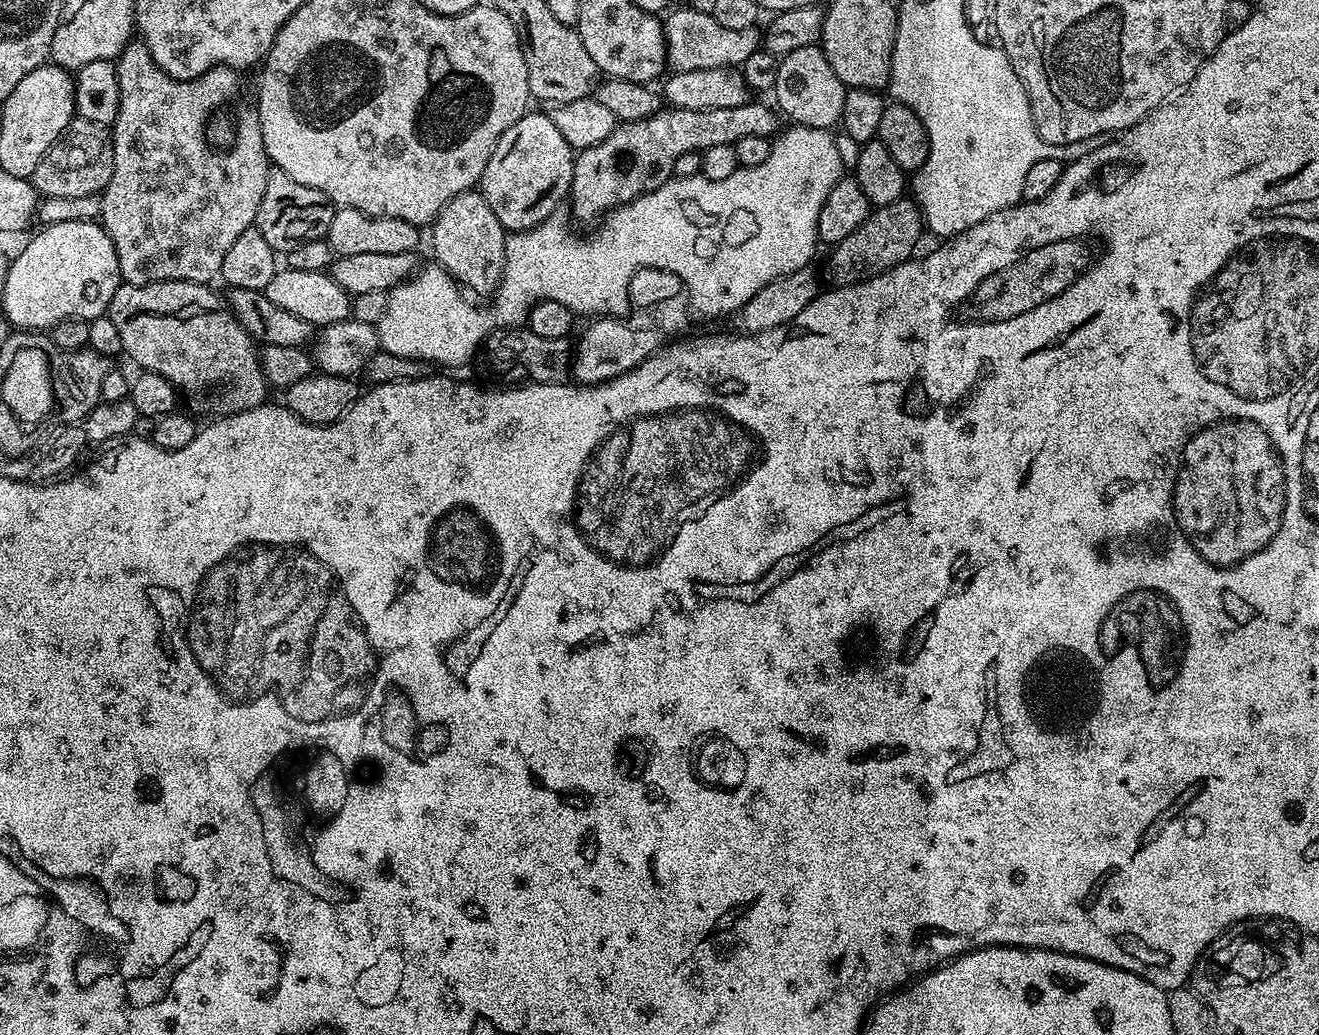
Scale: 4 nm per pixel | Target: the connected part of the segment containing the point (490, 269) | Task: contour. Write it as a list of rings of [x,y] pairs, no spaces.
[[[476,190],[458,194],[437,214],[430,225],[430,231],[435,263],[445,268],[452,279],[469,293],[472,291],[485,298],[491,297],[504,276],[506,229],[502,222],[498,222],[494,210],[486,206],[486,198]]]

